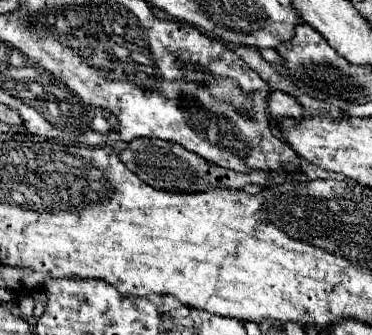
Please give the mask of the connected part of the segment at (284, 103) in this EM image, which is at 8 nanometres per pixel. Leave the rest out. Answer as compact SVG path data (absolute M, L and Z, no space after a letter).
M273 90L269 94L269 104L267 104L267 112L269 112L269 124L275 136L281 138L283 128L281 122L291 118L291 120L301 120L303 118L303 106L289 94L281 92L281 90Z

